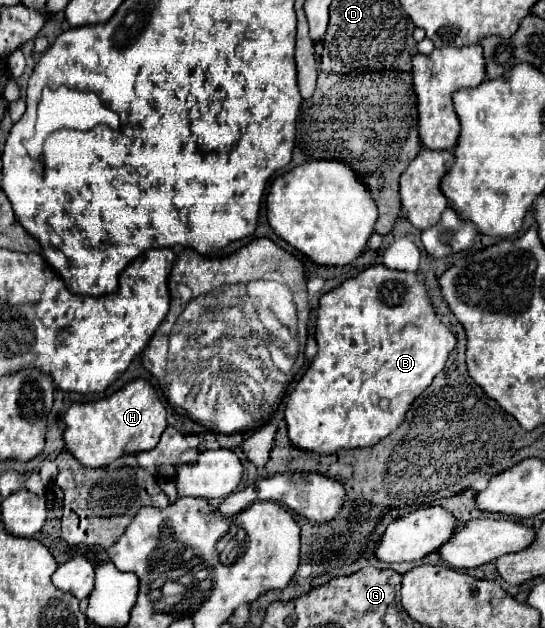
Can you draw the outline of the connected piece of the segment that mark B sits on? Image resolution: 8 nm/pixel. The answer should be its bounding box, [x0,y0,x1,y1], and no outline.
[284,264,456,454]

